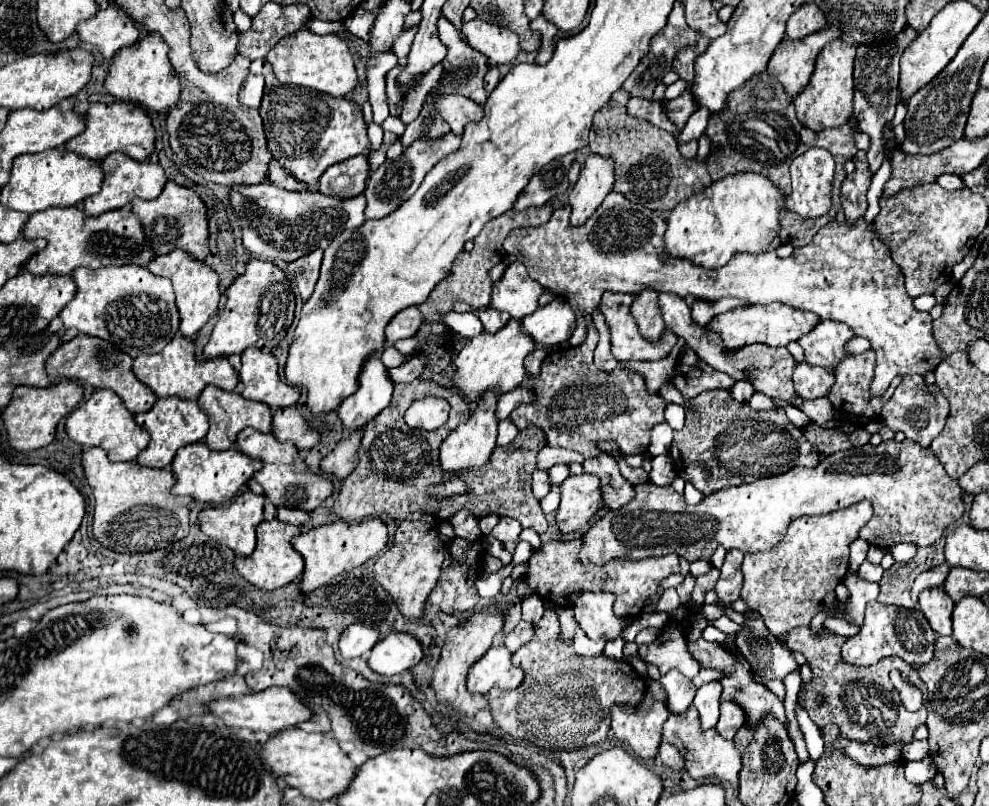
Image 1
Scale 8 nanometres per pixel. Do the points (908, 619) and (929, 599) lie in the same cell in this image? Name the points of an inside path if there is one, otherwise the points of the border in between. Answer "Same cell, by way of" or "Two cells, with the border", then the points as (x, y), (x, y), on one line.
Two cells, with the border (916, 608), (920, 610), (922, 614), (924, 614), (926, 620), (930, 623), (930, 626), (934, 629), (935, 635), (937, 637)

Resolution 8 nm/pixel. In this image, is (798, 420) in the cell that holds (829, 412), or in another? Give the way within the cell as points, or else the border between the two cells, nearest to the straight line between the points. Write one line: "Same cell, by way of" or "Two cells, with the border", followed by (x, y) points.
Two cells, with the border (788, 404), (794, 408), (799, 408), (811, 421)

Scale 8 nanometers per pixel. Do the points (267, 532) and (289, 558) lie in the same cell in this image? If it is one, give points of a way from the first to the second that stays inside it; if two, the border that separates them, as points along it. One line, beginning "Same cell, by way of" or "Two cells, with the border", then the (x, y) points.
Same cell, by way of (279, 549)

